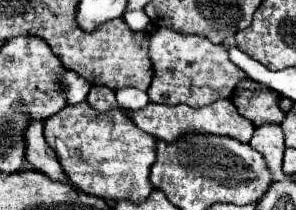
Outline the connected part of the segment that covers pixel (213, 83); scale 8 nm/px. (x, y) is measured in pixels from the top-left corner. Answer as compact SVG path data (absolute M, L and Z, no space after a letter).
M157 28L149 38L149 60L153 64L153 82L147 90L151 102L207 106L215 100L231 100L237 86L249 76L229 60L225 46L217 46L203 36L179 34L171 28Z

